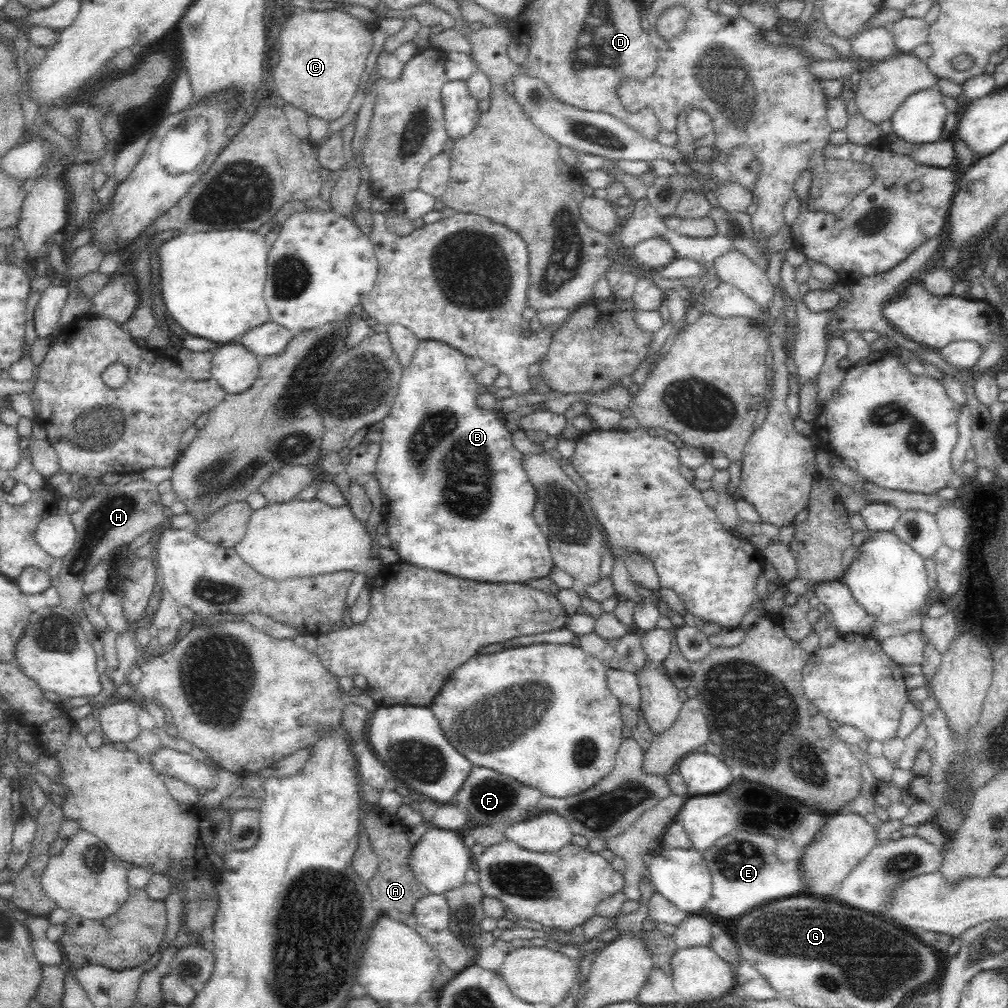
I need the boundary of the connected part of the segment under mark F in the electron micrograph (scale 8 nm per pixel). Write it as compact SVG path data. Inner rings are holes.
M479 766L470 768L470 774L462 782L460 790L456 792L456 802L460 807L468 810L470 820L484 826L496 827L498 824L500 828L537 816L540 813L538 810L540 798L542 798L541 790L522 784L495 770Z

